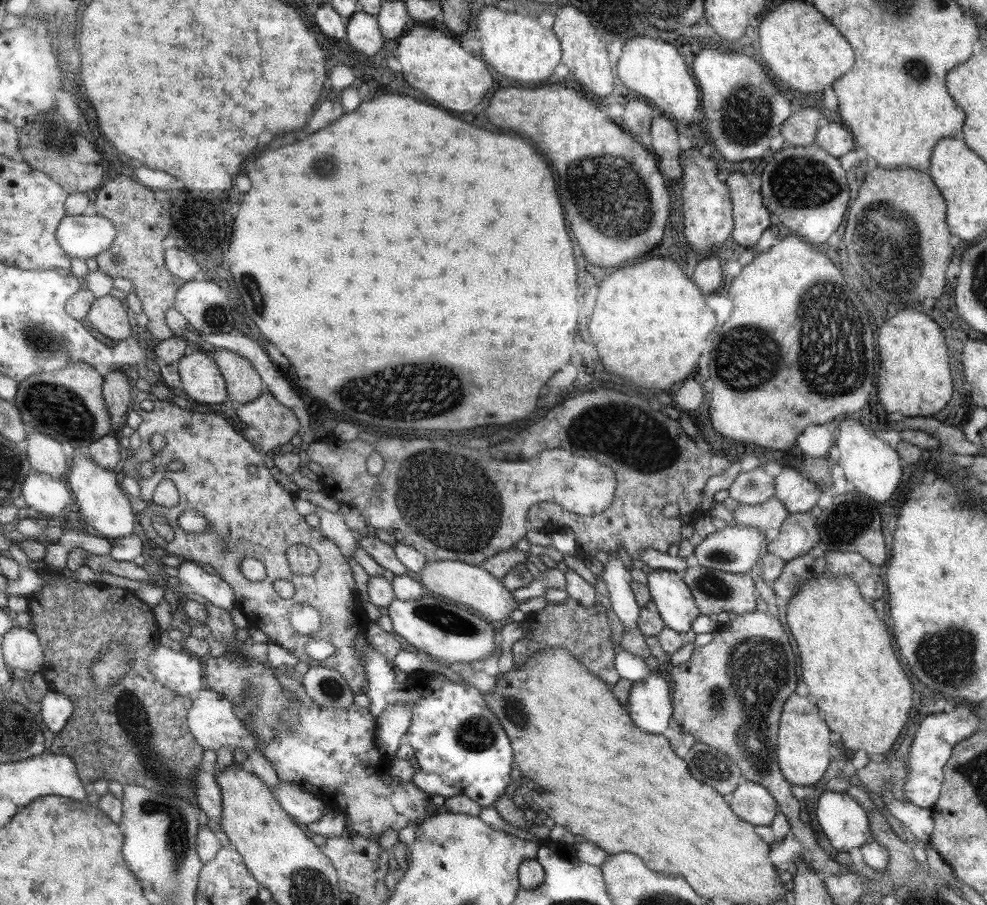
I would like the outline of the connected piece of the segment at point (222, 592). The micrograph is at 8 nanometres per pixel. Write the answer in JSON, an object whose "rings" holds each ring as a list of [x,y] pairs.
{"rings":[[[181,560],[177,569],[180,573],[178,595],[198,594],[208,603],[228,612],[238,606],[232,588],[221,577],[208,574],[200,564]]]}

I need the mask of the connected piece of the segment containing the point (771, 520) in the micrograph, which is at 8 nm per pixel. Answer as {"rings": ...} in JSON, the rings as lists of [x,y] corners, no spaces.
{"rings":[[[775,496],[762,504],[740,504],[733,511],[738,525],[759,528],[769,533],[777,531],[789,515],[786,506]]]}

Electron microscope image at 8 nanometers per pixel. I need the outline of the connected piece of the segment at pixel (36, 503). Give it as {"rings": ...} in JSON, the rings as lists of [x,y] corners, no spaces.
{"rings":[[[37,471],[26,480],[23,496],[30,507],[51,515],[64,512],[75,501],[73,490],[65,480]]]}

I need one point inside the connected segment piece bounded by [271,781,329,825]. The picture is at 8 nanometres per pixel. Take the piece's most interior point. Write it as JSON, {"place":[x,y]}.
{"place":[306,807]}

